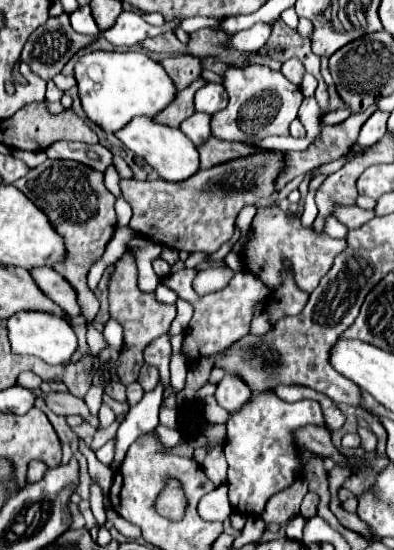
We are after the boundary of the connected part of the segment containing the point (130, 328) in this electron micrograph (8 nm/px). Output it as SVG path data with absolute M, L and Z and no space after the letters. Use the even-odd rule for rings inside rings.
M125 253L117 263L115 263L115 273L111 275L109 281L109 313L113 319L117 319L123 329L125 329L125 343L127 343L127 351L123 351L117 359L117 363L109 369L111 379L129 385L133 381L137 381L139 369L143 365L143 349L157 339L159 335L169 333L169 325L175 319L175 305L161 305L155 301L153 293L143 293L137 287L137 267L135 261L131 257L131 253Z

